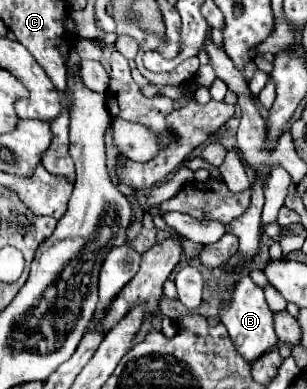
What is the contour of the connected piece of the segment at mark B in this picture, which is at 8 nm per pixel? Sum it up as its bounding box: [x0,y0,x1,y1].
[220,276,278,364]

